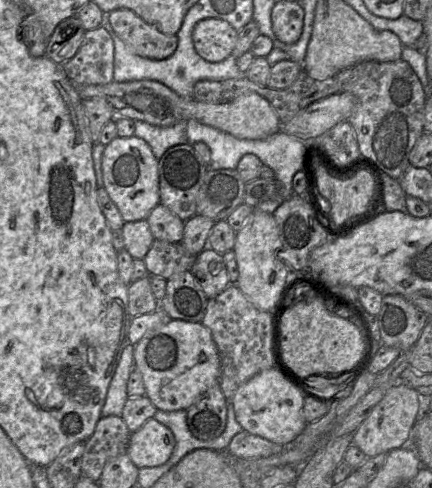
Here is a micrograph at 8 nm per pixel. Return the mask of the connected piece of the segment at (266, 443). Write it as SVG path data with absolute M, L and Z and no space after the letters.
M245 430L236 434L227 448L234 456L244 459L269 457L280 453L283 449L284 445L253 435Z

